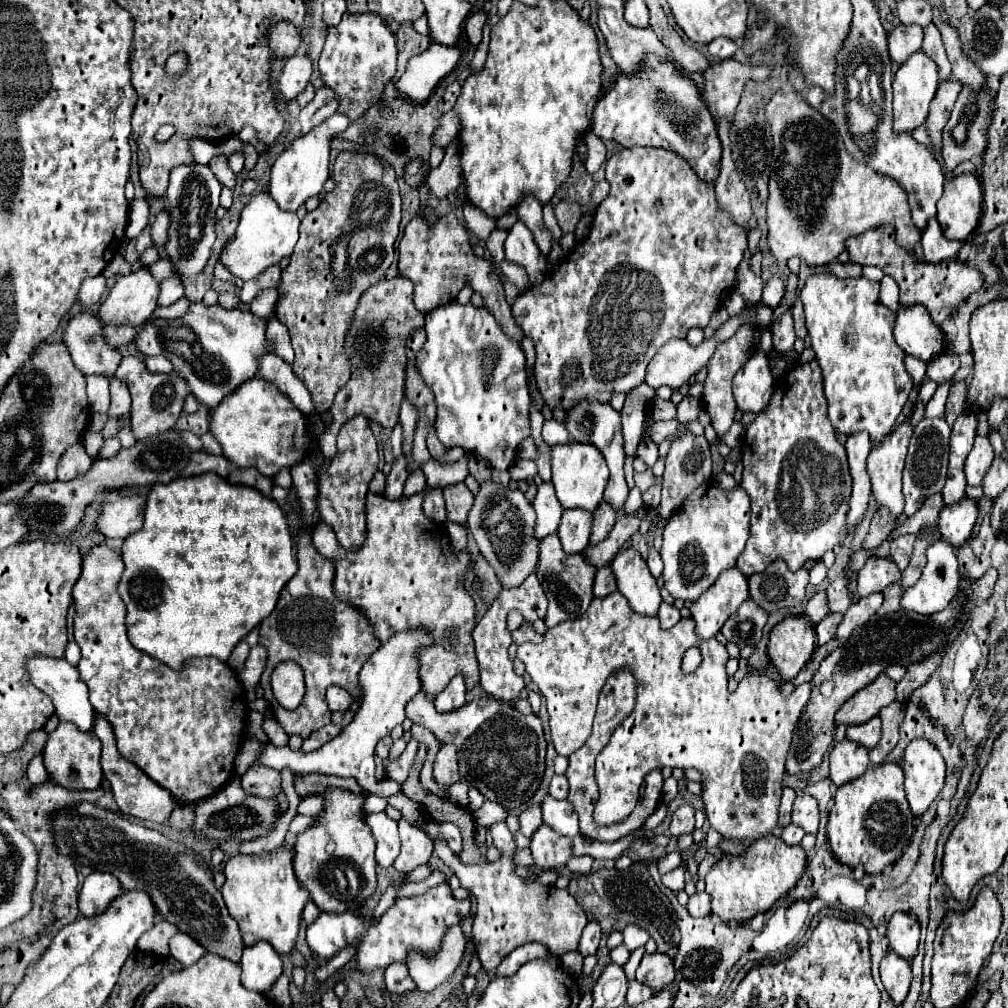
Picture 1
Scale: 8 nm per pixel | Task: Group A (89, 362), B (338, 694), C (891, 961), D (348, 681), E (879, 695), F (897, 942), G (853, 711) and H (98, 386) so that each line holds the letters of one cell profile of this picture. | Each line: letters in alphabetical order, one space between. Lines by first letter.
A
B
C
D
E G
F
H

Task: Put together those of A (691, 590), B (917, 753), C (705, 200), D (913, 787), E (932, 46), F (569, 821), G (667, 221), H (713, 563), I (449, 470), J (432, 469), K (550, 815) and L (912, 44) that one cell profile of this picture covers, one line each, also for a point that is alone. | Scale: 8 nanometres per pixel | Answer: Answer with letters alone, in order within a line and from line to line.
A H
B D
C G
E
F K
I J
L

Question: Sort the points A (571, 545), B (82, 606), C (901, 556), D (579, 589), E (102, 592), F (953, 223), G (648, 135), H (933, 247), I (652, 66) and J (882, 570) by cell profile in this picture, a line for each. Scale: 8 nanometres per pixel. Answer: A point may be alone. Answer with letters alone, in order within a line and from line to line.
A
B E
C
D
F
G I
H
J

